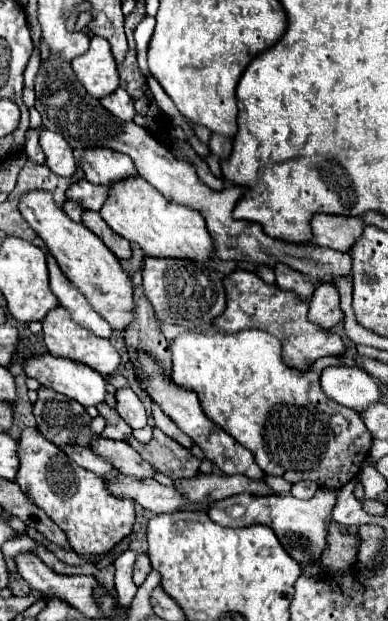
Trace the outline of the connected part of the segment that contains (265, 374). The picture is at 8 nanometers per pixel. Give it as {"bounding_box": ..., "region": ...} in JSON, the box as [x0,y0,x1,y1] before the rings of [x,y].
{"bounding_box":[172,328,372,490],"region":[[[256,328],[236,334],[184,332],[172,342],[172,380],[198,394],[204,414],[248,448],[264,474],[280,476],[290,484],[312,480],[326,490],[340,490],[350,482],[360,472],[372,446],[372,434],[366,430],[358,412],[340,406],[322,392],[320,372],[326,366],[340,364],[338,358],[328,356],[316,360],[316,364],[306,372],[288,368],[280,358],[280,340]]]}

